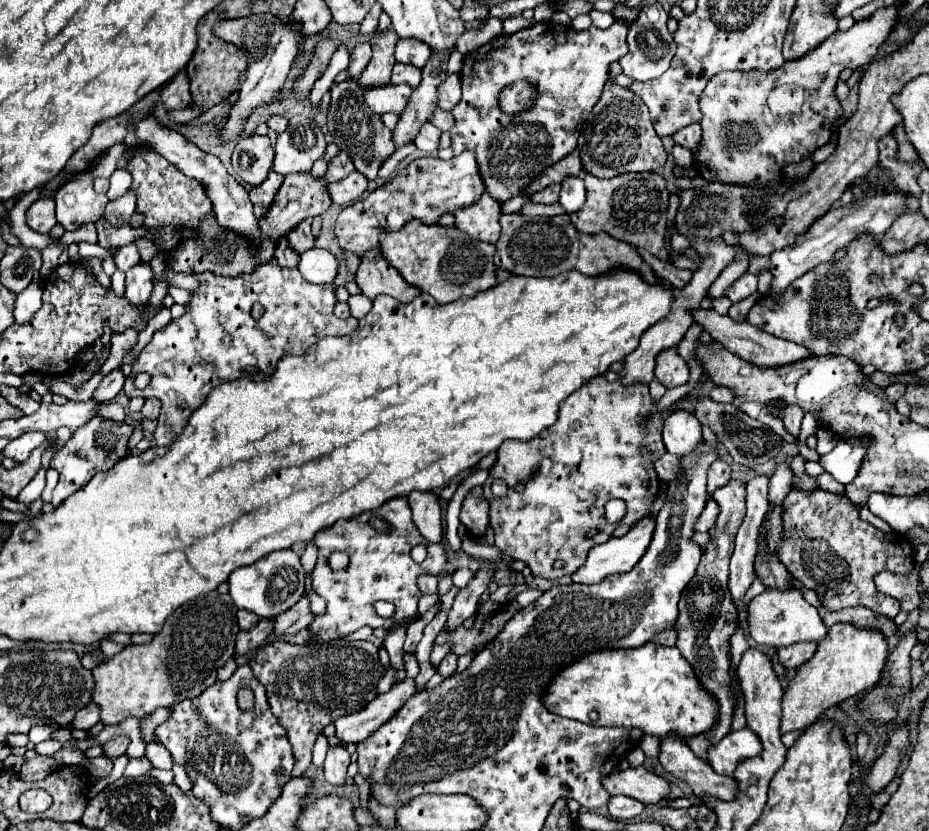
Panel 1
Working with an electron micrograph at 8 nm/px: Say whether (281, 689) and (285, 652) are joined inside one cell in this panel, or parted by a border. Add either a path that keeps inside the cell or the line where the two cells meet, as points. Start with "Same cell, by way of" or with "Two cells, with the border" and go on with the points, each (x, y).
Same cell, by way of (280, 682)

